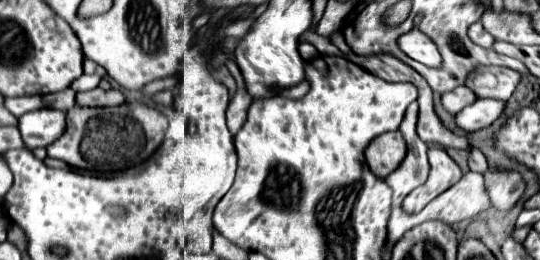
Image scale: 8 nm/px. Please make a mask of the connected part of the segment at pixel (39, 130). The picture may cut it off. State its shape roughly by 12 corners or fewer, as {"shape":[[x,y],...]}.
{"shape":[[40,109],[22,115],[26,147],[48,147],[64,133],[66,113]]}

